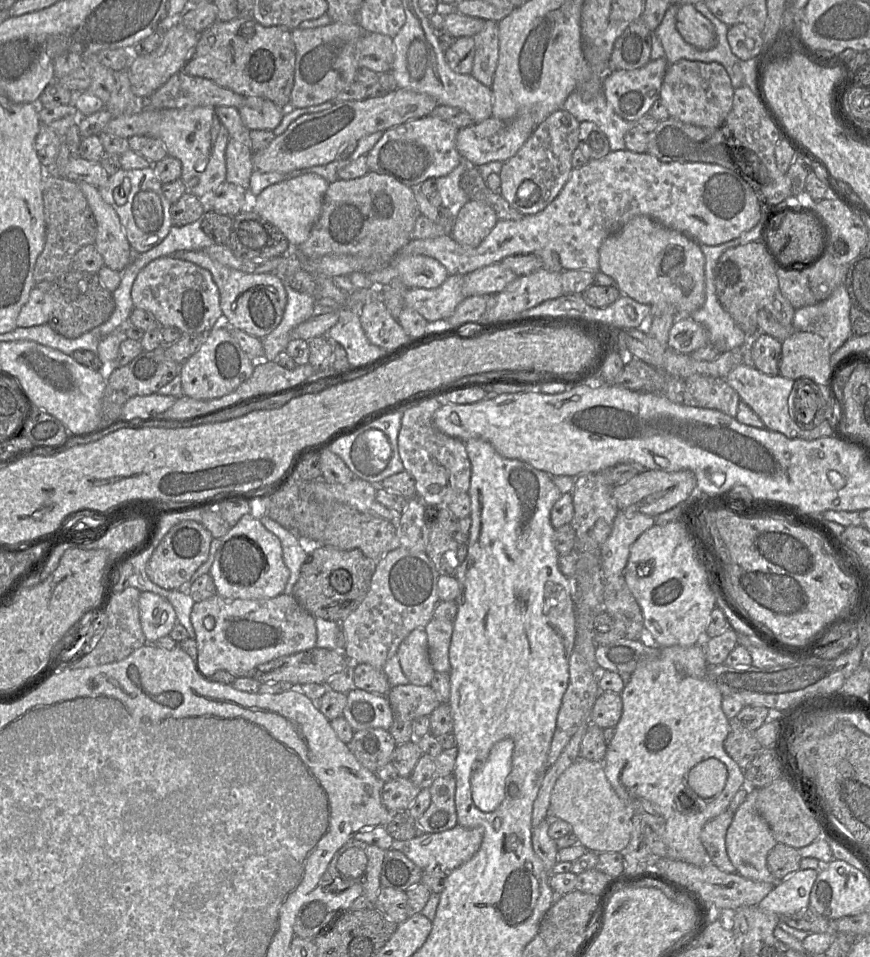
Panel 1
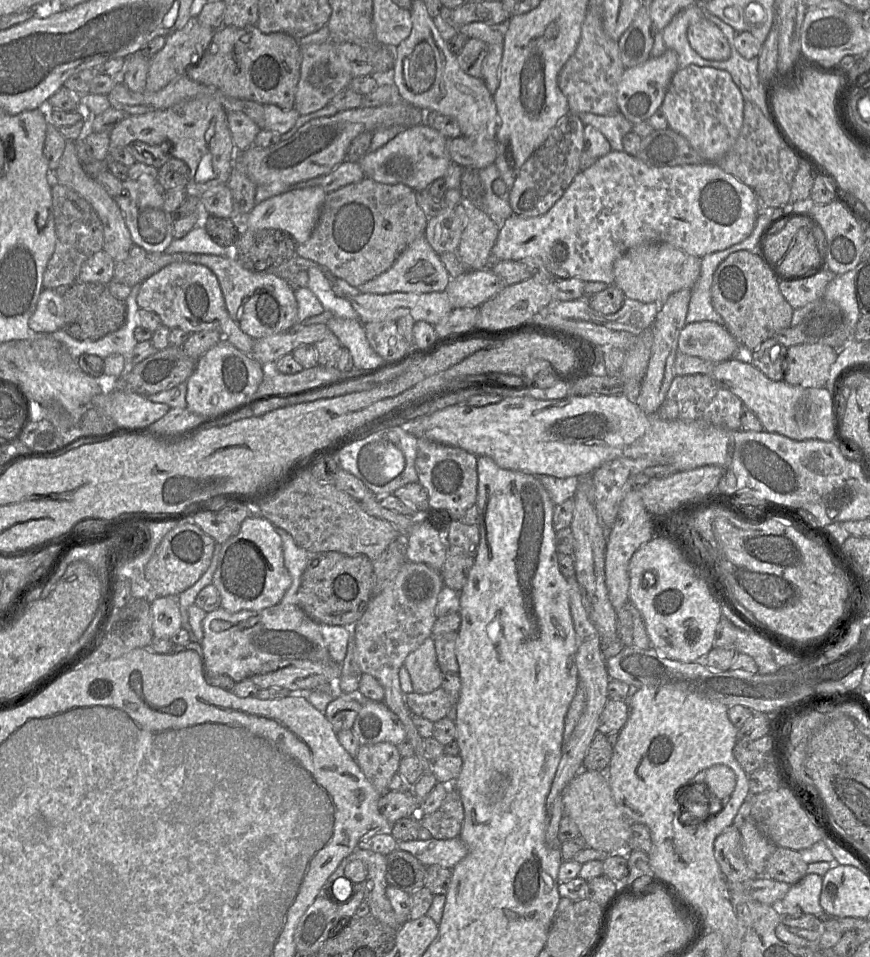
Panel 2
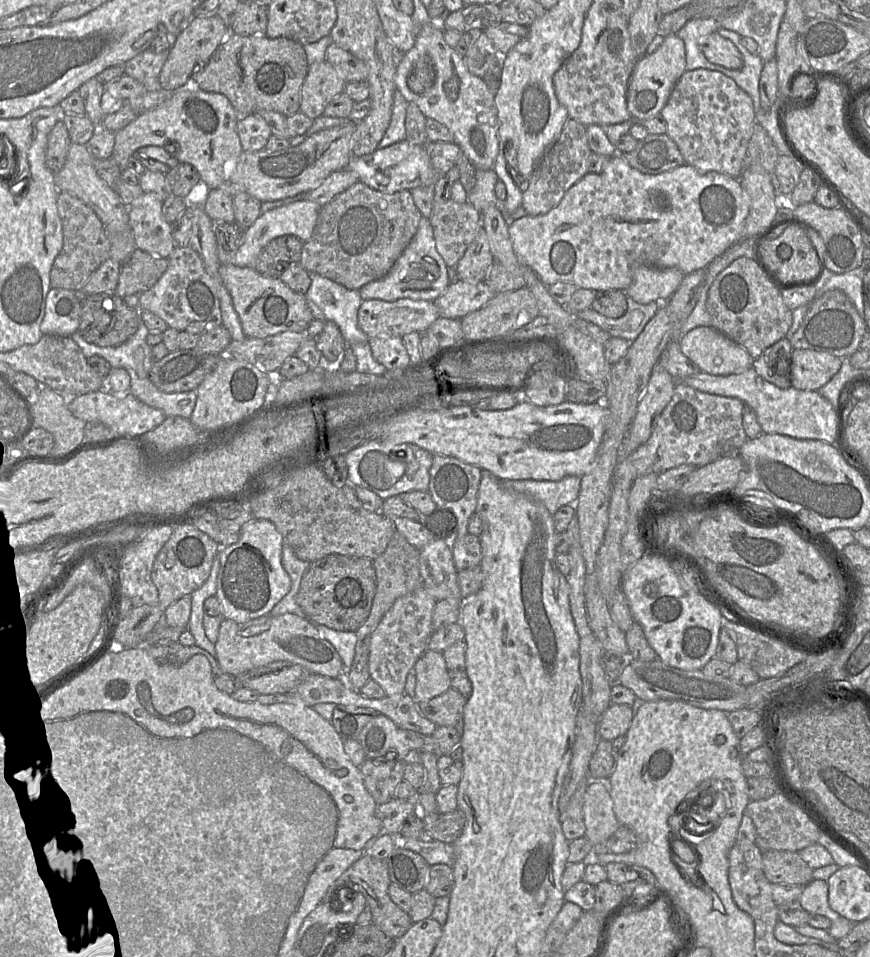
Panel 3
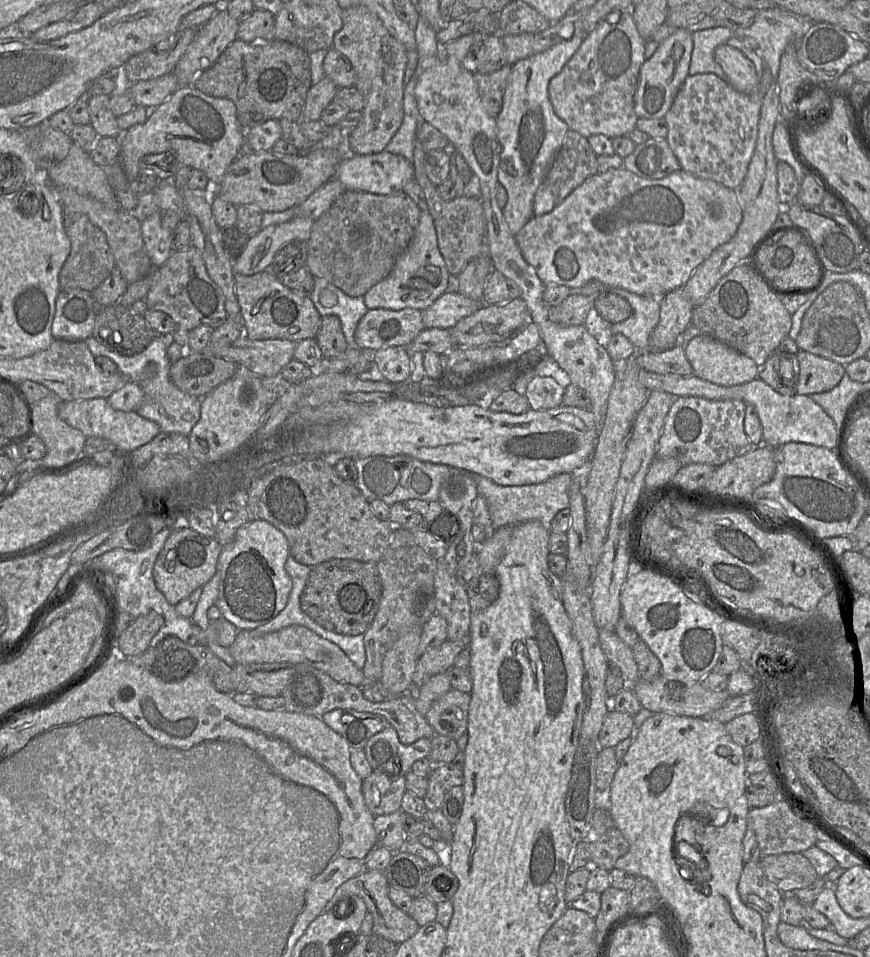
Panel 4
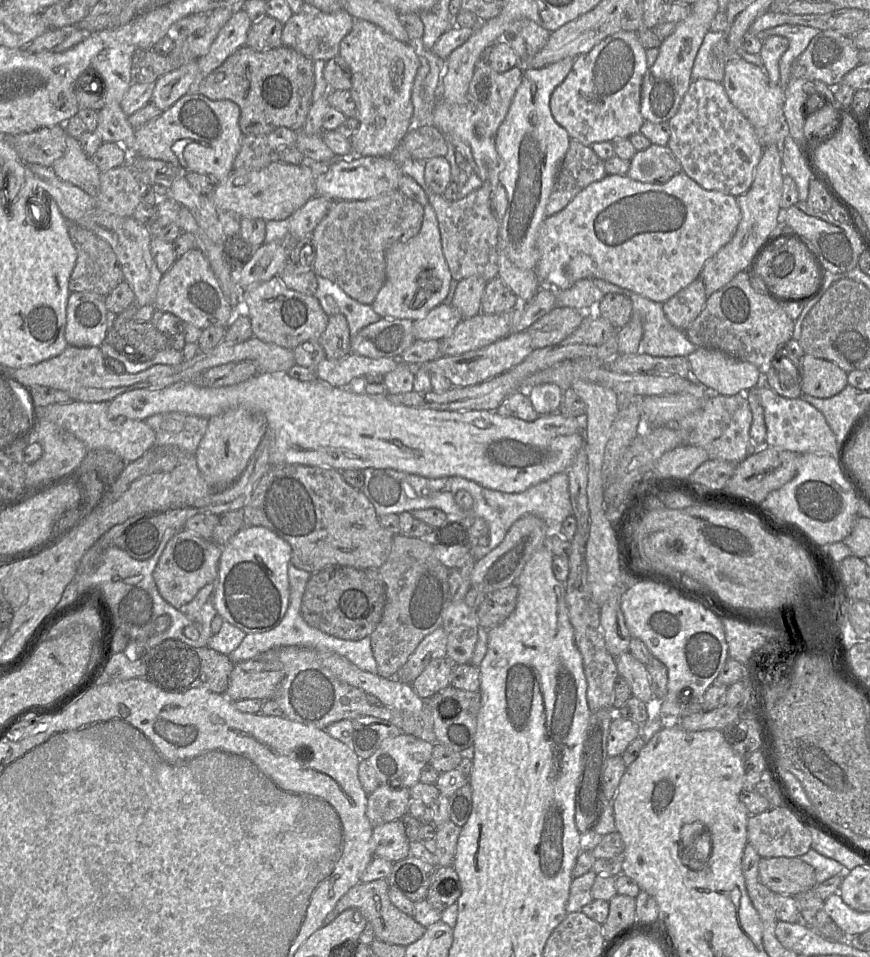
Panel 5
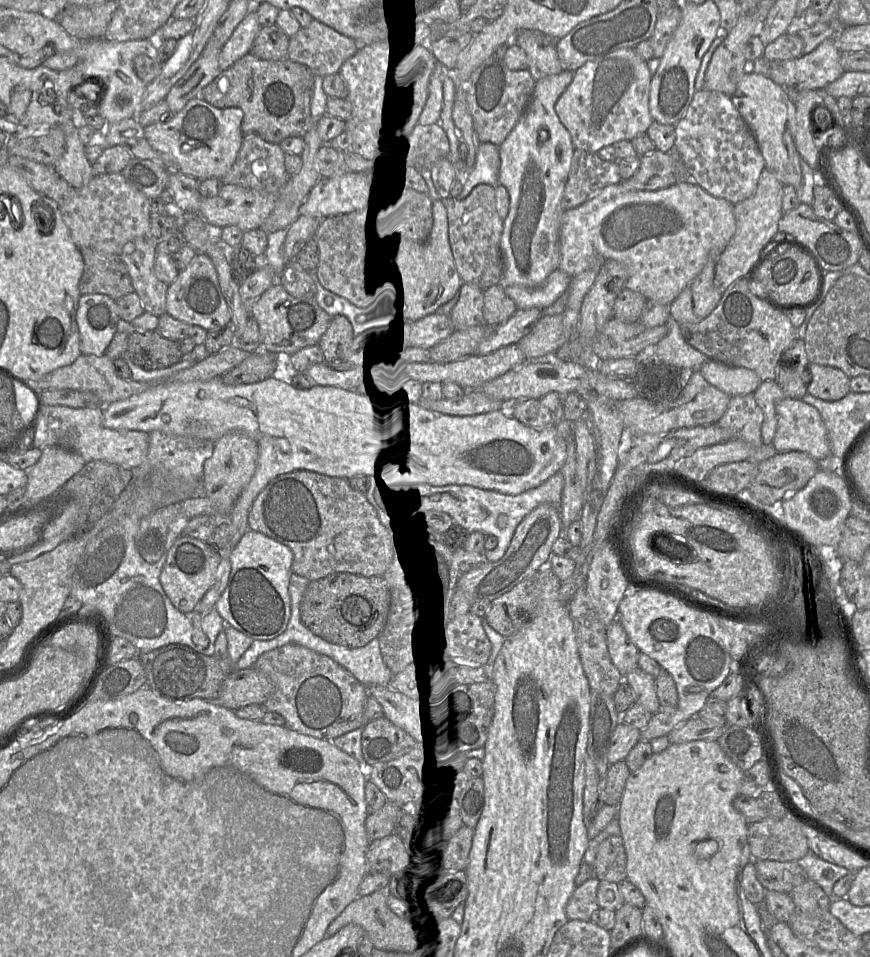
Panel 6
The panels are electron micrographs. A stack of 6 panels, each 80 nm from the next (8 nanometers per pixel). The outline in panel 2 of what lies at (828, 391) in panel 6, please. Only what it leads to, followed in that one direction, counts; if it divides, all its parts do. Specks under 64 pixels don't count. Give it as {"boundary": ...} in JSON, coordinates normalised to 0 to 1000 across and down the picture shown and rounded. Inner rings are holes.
{"boundary":[[[920,359],[905,364],[901,398],[926,405],[947,404],[964,365],[947,359]]]}

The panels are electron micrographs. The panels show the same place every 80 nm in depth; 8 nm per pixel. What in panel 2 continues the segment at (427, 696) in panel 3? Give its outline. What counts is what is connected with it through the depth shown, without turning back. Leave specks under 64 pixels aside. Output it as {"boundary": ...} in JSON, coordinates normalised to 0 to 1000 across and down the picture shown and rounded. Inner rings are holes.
{"boundary":[[[492,666],[480,678],[467,687],[464,697],[471,704],[477,724],[491,725],[507,719],[509,702],[502,692],[497,666]]]}

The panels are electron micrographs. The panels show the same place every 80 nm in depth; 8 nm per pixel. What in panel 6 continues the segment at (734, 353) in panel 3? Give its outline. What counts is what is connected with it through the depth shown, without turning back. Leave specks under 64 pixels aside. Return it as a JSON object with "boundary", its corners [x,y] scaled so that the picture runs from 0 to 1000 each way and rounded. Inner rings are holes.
{"boundary":[[[814,375],[802,388],[813,399],[839,415],[866,412],[876,399],[867,387],[837,382],[818,375]]]}

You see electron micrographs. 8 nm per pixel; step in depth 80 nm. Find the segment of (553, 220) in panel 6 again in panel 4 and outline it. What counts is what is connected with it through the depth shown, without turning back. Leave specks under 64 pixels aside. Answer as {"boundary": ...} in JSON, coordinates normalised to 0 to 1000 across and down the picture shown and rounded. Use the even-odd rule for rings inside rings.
{"boundary":[[[661,30],[654,42],[645,43],[624,54],[587,68],[570,130],[576,164],[571,187],[583,200],[583,211],[577,220],[590,247],[613,227],[615,202],[654,135],[653,131],[639,120],[632,107],[631,86],[662,55],[671,38],[670,31]]]}

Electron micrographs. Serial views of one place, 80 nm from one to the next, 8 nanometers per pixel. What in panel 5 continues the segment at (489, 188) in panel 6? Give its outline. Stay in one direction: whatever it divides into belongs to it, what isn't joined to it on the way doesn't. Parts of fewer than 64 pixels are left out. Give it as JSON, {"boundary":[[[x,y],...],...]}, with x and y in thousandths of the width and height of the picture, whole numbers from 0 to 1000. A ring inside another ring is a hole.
{"boundary":[[[490,191],[489,194],[492,212],[501,223],[508,262],[520,292],[529,294],[546,288],[561,295],[572,289],[571,254],[575,230],[567,222],[563,199],[553,194],[532,207],[515,210],[508,204],[494,200]]]}

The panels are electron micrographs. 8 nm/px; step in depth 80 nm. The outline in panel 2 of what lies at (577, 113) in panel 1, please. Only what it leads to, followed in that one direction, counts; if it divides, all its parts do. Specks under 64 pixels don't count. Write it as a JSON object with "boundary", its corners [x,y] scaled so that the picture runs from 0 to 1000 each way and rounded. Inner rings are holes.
{"boundary":[[[669,117],[663,121],[671,131],[679,131],[691,137],[700,147],[703,158],[717,157],[715,145],[726,136],[728,130],[713,117],[705,120]]]}

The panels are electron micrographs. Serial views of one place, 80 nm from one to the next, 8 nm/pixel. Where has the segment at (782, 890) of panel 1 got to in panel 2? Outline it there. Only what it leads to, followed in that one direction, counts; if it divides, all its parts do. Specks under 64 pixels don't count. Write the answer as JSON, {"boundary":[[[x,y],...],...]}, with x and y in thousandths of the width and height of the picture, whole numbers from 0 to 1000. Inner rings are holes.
{"boundary":[[[926,913],[918,922],[909,925],[901,938],[886,947],[897,956],[897,952],[906,949],[920,949],[923,954],[933,955],[939,959],[949,955],[941,944],[945,927],[945,915]]]}

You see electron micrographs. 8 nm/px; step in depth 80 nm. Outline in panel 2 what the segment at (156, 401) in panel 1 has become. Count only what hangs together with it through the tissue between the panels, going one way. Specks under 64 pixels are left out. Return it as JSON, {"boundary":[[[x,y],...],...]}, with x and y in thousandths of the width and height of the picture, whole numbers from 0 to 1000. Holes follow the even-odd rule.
{"boundary":[[[147,409],[111,412],[103,418],[103,425],[117,427],[133,443],[133,450],[166,451],[195,427],[191,422],[175,420],[169,415]]]}

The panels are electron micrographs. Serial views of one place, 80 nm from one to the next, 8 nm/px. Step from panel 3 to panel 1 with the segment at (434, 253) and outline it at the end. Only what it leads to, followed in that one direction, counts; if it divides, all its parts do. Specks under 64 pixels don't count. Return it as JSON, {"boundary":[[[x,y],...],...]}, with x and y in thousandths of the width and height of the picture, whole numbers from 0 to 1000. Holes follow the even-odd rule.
{"boundary":[[[490,266],[454,268],[446,277],[423,286],[428,300],[444,299],[459,292],[468,302],[499,302],[516,288],[503,272]]]}

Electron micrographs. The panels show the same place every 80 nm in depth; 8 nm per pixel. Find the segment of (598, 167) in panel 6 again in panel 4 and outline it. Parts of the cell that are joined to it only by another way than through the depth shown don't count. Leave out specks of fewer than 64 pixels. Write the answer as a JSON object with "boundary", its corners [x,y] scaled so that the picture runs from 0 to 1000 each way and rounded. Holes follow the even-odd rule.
{"boundary":[[[653,135],[644,157],[615,202],[613,226],[622,226],[633,222],[662,195],[668,193],[676,185],[686,181],[686,161],[679,155],[676,145],[667,139]]]}

